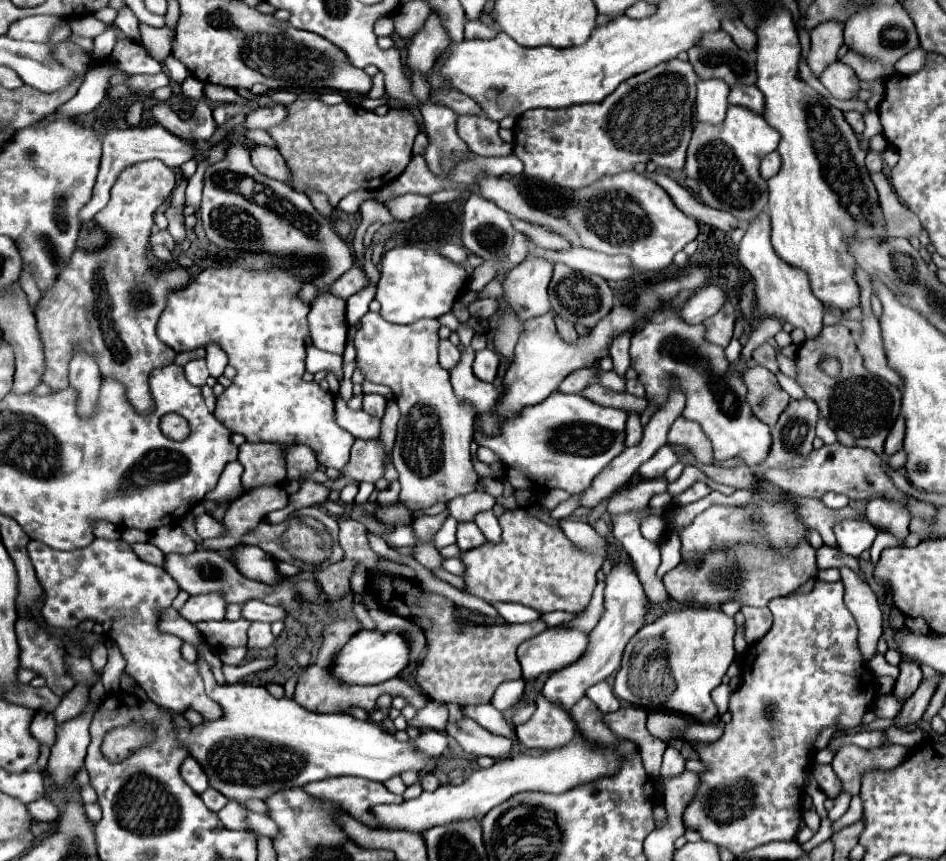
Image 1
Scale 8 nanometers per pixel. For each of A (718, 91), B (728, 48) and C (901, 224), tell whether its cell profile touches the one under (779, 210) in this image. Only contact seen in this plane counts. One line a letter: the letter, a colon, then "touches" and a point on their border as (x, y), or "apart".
A: apart
B: touches (755, 68)
C: touches (880, 205)

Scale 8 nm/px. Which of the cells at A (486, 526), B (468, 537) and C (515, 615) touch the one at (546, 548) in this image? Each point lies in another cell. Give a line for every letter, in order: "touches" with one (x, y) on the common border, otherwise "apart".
A: touches (500, 535)
B: touches (472, 547)
C: touches (520, 604)

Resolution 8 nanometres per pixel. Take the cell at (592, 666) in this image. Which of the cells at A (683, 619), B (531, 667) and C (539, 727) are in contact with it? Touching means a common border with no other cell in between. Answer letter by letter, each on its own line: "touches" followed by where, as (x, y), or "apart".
A: touches (626, 647)
B: touches (578, 659)
C: touches (550, 701)

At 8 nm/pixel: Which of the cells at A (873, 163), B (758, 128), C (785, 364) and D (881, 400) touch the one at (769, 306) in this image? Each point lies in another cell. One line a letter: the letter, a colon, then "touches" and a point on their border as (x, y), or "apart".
A: apart
B: touches (756, 217)
C: apart
D: touches (819, 335)

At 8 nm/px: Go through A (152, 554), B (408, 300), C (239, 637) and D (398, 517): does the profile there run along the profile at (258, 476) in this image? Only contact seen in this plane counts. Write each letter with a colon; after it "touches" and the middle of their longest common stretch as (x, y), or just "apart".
A: apart
B: apart
C: apart
D: apart

